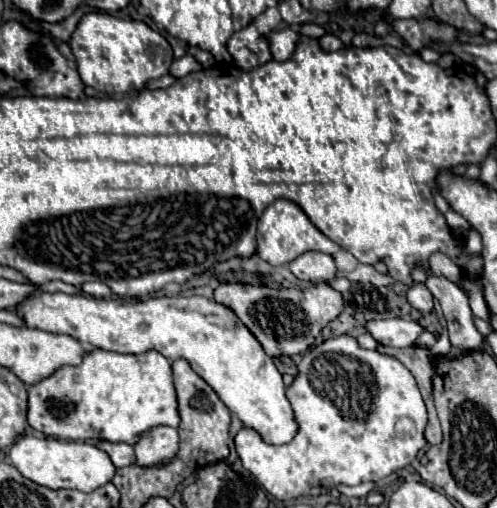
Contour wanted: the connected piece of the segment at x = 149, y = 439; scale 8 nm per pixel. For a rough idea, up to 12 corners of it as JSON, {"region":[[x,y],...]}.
{"region":[[154,427],[134,445],[140,467],[168,465],[178,453],[178,431]]}

